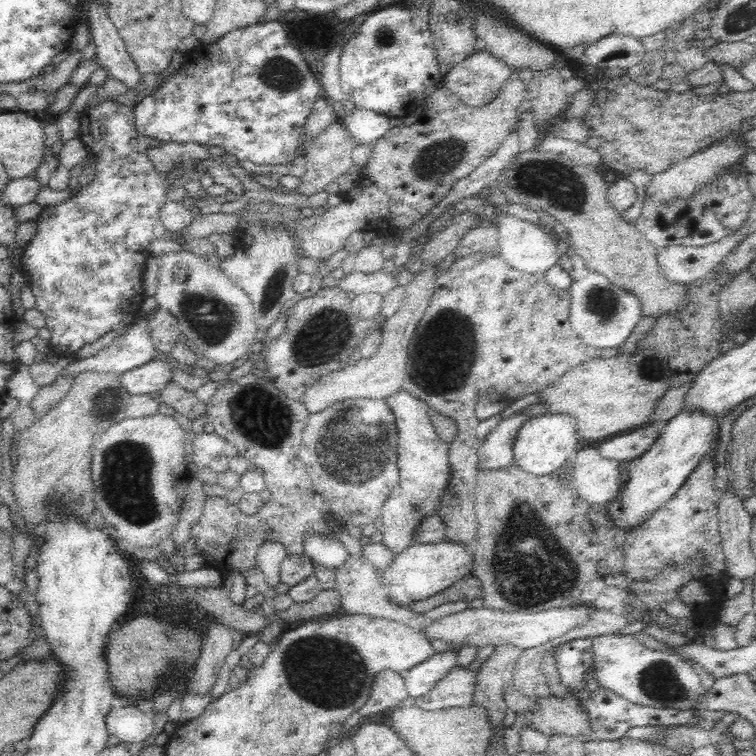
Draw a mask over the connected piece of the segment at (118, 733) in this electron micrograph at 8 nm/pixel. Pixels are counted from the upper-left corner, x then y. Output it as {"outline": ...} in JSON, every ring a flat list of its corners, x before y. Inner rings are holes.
{"outline":[[134,704,110,709,105,725,121,743,145,745,154,738,154,714,143,712]]}

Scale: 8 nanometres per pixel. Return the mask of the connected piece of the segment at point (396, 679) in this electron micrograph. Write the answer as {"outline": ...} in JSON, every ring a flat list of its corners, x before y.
{"outline":[[383,670,376,674,371,682,371,692,366,704,359,710,360,716,378,714,389,708,395,709,398,702,406,700,408,692,404,688,404,678,392,670]]}

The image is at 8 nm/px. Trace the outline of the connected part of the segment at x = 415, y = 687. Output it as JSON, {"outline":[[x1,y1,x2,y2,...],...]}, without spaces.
{"outline":[[459,650,438,653,428,661,421,662,404,672,402,676,406,678,406,688,410,696,418,698,422,694,430,692,438,680,442,680,452,668,456,666]]}

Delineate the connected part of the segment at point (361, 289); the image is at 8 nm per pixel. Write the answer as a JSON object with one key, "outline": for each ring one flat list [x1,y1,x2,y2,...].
{"outline":[[354,270,353,273,344,275,341,279,324,277,319,281,321,288,338,287,344,292,353,292,354,295,362,293,385,293,398,286,398,281,391,273,384,273,381,270,373,273,362,273]]}

